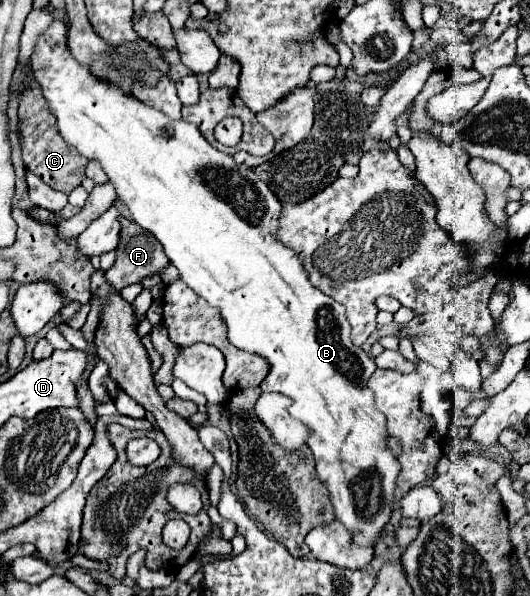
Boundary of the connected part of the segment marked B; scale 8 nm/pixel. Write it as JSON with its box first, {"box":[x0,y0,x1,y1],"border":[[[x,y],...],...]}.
{"box":[31,20,399,546],"border":[[[55,20],[45,34],[39,36],[37,40],[37,46],[35,46],[35,52],[31,54],[31,68],[33,68],[33,74],[41,86],[41,92],[43,96],[47,98],[53,114],[57,116],[57,126],[59,126],[59,132],[63,134],[63,138],[77,148],[79,154],[83,154],[85,158],[95,158],[101,162],[103,170],[107,172],[109,180],[115,184],[115,190],[117,190],[117,196],[123,204],[127,204],[127,208],[131,210],[131,216],[133,220],[143,226],[147,232],[151,232],[165,248],[165,254],[169,256],[171,264],[179,270],[181,274],[181,280],[195,292],[199,294],[201,298],[205,298],[211,306],[215,306],[221,314],[221,318],[225,320],[227,324],[227,336],[229,336],[229,342],[245,352],[251,352],[251,354],[259,354],[261,358],[267,360],[269,364],[269,374],[267,378],[263,380],[261,384],[261,390],[263,392],[279,392],[287,398],[293,400],[293,404],[287,408],[287,412],[291,414],[291,418],[299,420],[301,424],[307,426],[309,430],[309,438],[307,438],[307,446],[315,458],[315,476],[325,484],[327,492],[329,492],[329,498],[331,498],[331,504],[333,504],[333,510],[335,510],[335,518],[351,532],[353,536],[353,542],[357,546],[375,546],[377,540],[383,536],[383,530],[391,518],[391,512],[393,512],[393,502],[395,502],[395,488],[397,488],[397,476],[399,476],[399,462],[397,462],[397,456],[389,450],[389,432],[387,432],[387,418],[385,414],[381,414],[381,410],[375,408],[375,394],[373,390],[367,386],[369,384],[369,378],[371,374],[375,372],[375,362],[373,358],[357,348],[351,340],[351,324],[345,316],[345,306],[343,304],[335,304],[335,300],[327,294],[323,294],[321,290],[317,290],[311,282],[309,282],[309,276],[307,272],[303,270],[303,264],[301,260],[297,258],[297,254],[287,248],[285,244],[281,244],[281,240],[277,238],[277,228],[279,228],[279,212],[281,212],[281,204],[279,200],[275,198],[275,194],[265,186],[265,182],[259,180],[259,176],[247,168],[247,166],[241,166],[241,164],[235,164],[235,160],[219,150],[215,150],[203,136],[201,132],[197,130],[197,126],[191,126],[189,122],[185,120],[169,120],[165,118],[165,114],[161,114],[159,110],[153,110],[149,106],[145,106],[141,100],[133,98],[133,96],[127,96],[123,94],[117,86],[111,86],[107,82],[101,82],[97,80],[95,76],[89,74],[89,70],[85,66],[81,66],[75,58],[71,58],[71,52],[67,50],[67,32],[65,32],[65,26],[63,22]]]}

